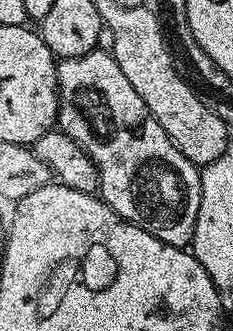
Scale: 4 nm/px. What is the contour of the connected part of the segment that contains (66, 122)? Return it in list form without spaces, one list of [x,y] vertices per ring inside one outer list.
[[[95,49],[75,59],[61,60],[57,68],[57,126],[97,165],[102,202],[152,237],[185,248],[193,240],[200,213],[199,168],[172,145],[109,50]]]

